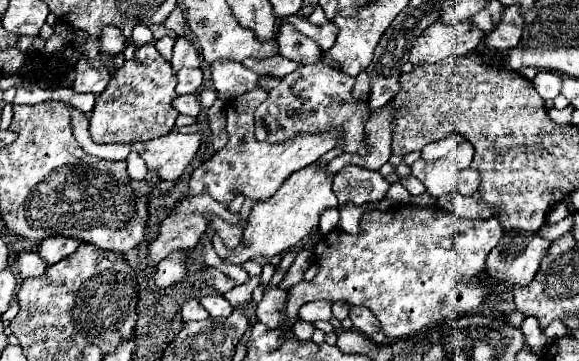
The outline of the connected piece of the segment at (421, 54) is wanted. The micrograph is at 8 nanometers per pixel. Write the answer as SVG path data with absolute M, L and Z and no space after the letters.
M461 20L461 22L453 22L453 24L443 24L443 22L435 22L431 24L415 42L413 50L411 50L411 64L433 64L439 60L445 60L449 56L465 56L471 54L479 44L481 38L485 38L485 32L477 26L471 24L471 20Z

